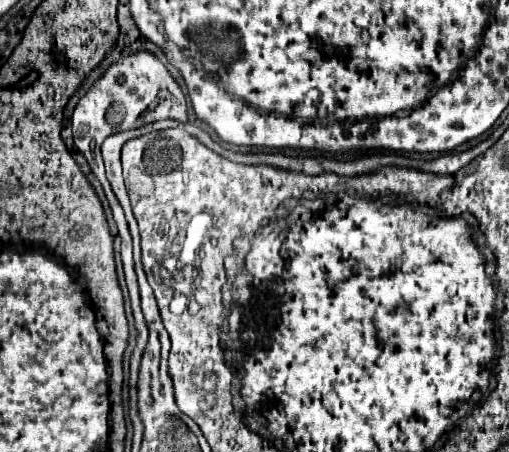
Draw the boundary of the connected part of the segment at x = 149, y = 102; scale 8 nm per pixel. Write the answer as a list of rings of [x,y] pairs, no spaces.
[[[143,50],[143,52],[133,52],[129,56],[119,58],[117,62],[113,62],[103,74],[101,78],[87,90],[87,94],[77,102],[75,112],[73,112],[73,138],[75,138],[75,146],[79,148],[79,152],[83,152],[83,156],[87,158],[93,174],[97,176],[97,180],[101,182],[105,196],[109,200],[111,206],[111,214],[113,220],[117,224],[119,236],[121,236],[121,260],[123,260],[123,270],[125,270],[125,280],[127,280],[127,288],[129,288],[129,296],[131,296],[131,308],[133,308],[133,318],[135,318],[135,328],[137,328],[137,346],[131,354],[131,378],[129,378],[129,418],[133,418],[133,406],[137,404],[137,372],[139,372],[139,362],[141,362],[141,354],[143,348],[147,344],[147,324],[141,312],[141,300],[139,300],[139,288],[137,288],[137,276],[133,270],[133,254],[131,254],[131,234],[129,234],[129,226],[127,220],[123,216],[123,208],[119,206],[107,178],[105,178],[105,168],[103,168],[103,158],[101,158],[101,142],[121,130],[129,130],[129,128],[139,128],[145,124],[151,124],[155,120],[161,118],[173,118],[173,120],[187,120],[187,100],[183,90],[179,88],[179,84],[175,82],[175,78],[169,74],[169,70],[157,60],[155,54]]]

